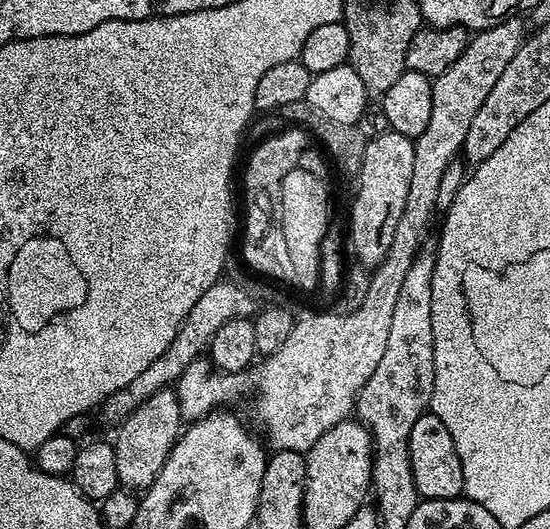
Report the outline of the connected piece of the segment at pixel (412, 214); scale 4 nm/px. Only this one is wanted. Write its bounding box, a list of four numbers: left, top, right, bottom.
[176,17,528,451]

